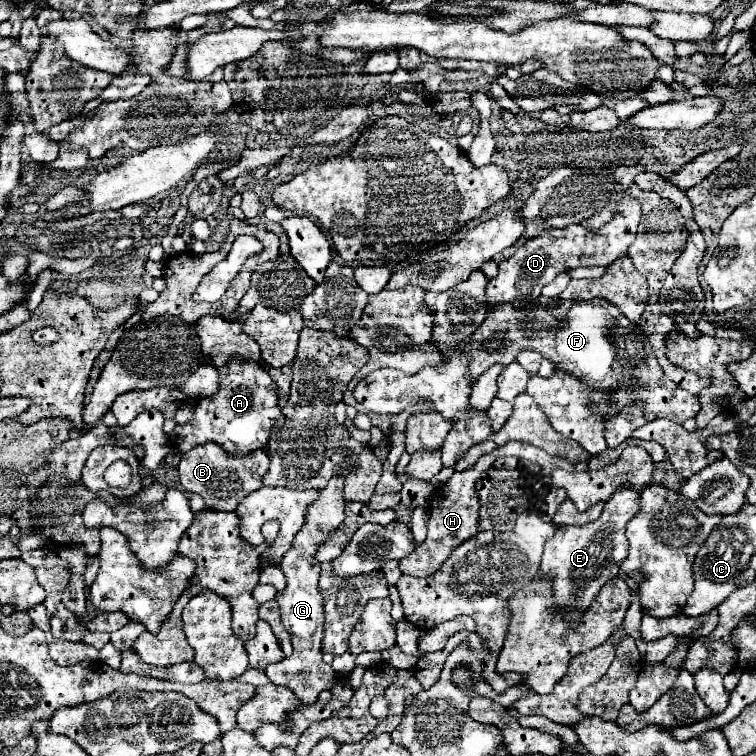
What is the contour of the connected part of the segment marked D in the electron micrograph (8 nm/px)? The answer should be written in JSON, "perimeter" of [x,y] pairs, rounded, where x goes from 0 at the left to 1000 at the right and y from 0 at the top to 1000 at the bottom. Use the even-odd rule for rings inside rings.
{"perimeter":[[[827,261],[819,266],[819,279],[811,284],[806,295],[800,295],[787,311],[776,306],[771,298],[753,298],[747,303],[726,303],[710,311],[708,316],[694,319],[676,343],[665,345],[660,353],[660,364],[644,377],[642,396],[647,406],[660,401],[676,401],[681,409],[692,409],[716,390],[713,380],[721,380],[731,372],[742,358],[755,358],[761,353],[779,351],[808,351],[811,343],[829,335],[829,327],[840,319],[843,298],[848,290],[848,271],[837,261]]]}

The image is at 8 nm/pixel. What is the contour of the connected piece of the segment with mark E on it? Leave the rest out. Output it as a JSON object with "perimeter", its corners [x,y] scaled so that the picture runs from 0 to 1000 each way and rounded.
{"perimeter":[[[821,644],[819,649],[813,649],[813,655],[800,665],[798,679],[792,681],[790,689],[779,692],[779,694],[769,694],[769,697],[737,697],[734,708],[721,718],[721,731],[718,731],[718,742],[716,742],[716,758],[729,758],[731,761],[731,790],[739,800],[755,800],[758,808],[753,808],[753,819],[758,821],[758,829],[763,827],[763,819],[769,816],[769,806],[774,806],[776,800],[782,800],[782,795],[787,792],[787,787],[792,784],[792,779],[803,771],[819,763],[819,747],[827,742],[829,737],[829,710],[827,710],[827,694],[832,692],[832,687],[837,687],[845,679],[845,657],[848,652],[837,644]]]}

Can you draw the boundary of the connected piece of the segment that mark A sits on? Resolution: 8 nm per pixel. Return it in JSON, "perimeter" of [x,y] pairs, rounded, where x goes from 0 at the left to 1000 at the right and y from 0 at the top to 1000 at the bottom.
{"perimeter":[[[303,475],[300,483],[290,485],[290,515],[282,522],[261,525],[258,549],[245,562],[234,562],[224,581],[239,597],[250,597],[271,583],[290,586],[306,602],[327,602],[343,591],[353,589],[356,570],[364,554],[372,549],[366,536],[366,509],[353,491],[337,478],[327,475]]]}

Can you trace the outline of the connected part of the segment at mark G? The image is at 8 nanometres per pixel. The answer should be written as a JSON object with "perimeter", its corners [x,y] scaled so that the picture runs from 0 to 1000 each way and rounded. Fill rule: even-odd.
{"perimeter":[[[438,634],[433,647],[422,652],[417,665],[411,665],[406,671],[403,694],[396,700],[385,726],[380,729],[380,734],[369,745],[372,755],[377,758],[380,774],[364,790],[364,795],[366,795],[369,808],[372,808],[372,824],[374,824],[377,835],[385,840],[388,864],[385,864],[385,869],[356,880],[351,885],[351,890],[364,906],[385,909],[390,914],[390,919],[396,919],[396,925],[403,933],[417,930],[419,919],[425,914],[438,911],[446,903],[446,890],[440,888],[438,880],[427,877],[427,866],[422,861],[422,851],[427,845],[427,792],[425,792],[425,784],[419,779],[425,747],[417,742],[417,729],[419,729],[422,718],[427,713],[433,713],[438,708],[438,702],[443,702],[443,697],[448,697],[454,692],[454,673],[456,673],[454,642],[446,634]],[[427,665],[446,665],[446,668],[427,671]],[[427,676],[435,676],[435,679],[427,679]]]}

